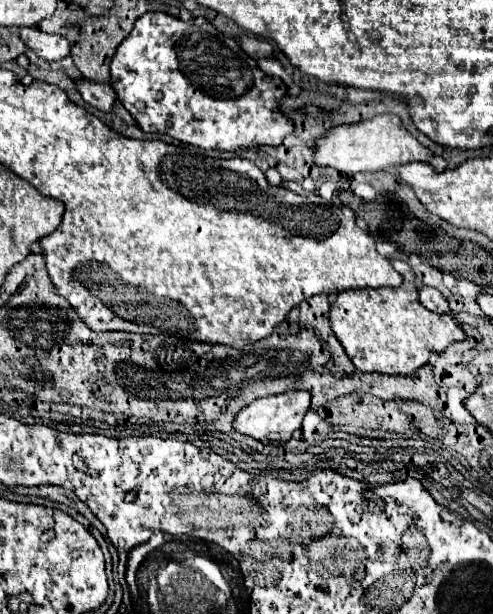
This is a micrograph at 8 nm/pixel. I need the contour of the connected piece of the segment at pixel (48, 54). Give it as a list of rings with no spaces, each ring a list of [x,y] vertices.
[[[22,27],[20,37],[26,43],[26,47],[36,51],[36,55],[46,61],[60,61],[70,55],[66,37],[60,37],[54,33],[44,33],[38,27]]]

